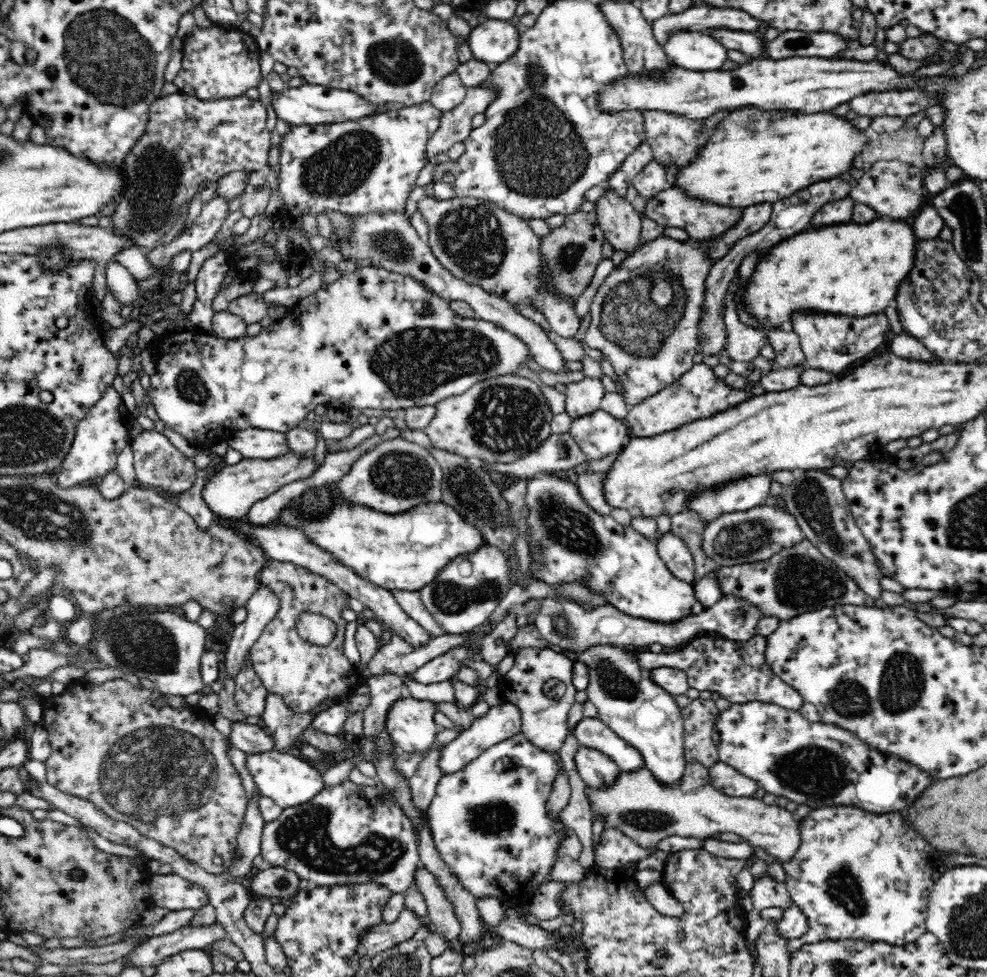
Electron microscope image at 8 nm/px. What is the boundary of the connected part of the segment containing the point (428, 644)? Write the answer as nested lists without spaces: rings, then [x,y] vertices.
[[[393,633],[389,643],[380,646],[380,648],[372,656],[372,660],[360,670],[361,682],[367,682],[367,680],[372,675],[377,675],[380,673],[394,673],[398,676],[405,675],[408,673],[411,675],[413,672],[416,672],[418,668],[424,666],[430,659],[440,656],[442,653],[445,653],[448,649],[454,647],[470,647],[472,655],[474,655],[474,660],[477,656],[480,655],[480,648],[482,646],[483,638],[486,636],[486,633],[482,634],[467,634],[462,636],[460,634],[443,634],[441,636],[432,637],[429,641],[426,641],[423,645],[419,647],[414,647],[410,645],[409,642],[406,642],[402,637],[398,636],[396,633]]]

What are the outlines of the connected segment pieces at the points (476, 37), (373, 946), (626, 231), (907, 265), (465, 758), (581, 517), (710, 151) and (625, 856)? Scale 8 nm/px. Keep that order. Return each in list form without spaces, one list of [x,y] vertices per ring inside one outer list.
[[[486,18],[467,38],[473,58],[492,66],[508,60],[519,47],[520,28],[510,20]]]
[[[404,908],[394,923],[382,922],[374,925],[359,938],[359,959],[364,958],[364,956],[372,959],[375,956],[378,956],[381,952],[396,947],[398,943],[408,940],[422,926],[423,925],[420,923],[419,916],[416,916],[409,908]]]
[[[612,188],[596,202],[596,215],[600,228],[604,231],[606,240],[614,250],[632,254],[640,244],[642,216],[628,202],[623,194],[618,194]]]
[[[876,218],[866,224],[854,222],[840,225],[809,227],[774,244],[760,257],[742,295],[746,311],[768,329],[780,329],[795,312],[824,311],[853,317],[875,315],[890,306],[896,298],[898,286],[908,278],[916,260],[919,238],[913,226],[905,220]]]
[[[501,702],[499,705],[490,707],[484,716],[474,719],[468,730],[462,730],[455,739],[442,748],[438,757],[438,766],[442,776],[462,770],[466,764],[478,758],[484,750],[488,750],[490,746],[502,740],[512,738],[518,732],[521,732],[521,714],[516,705]]]
[[[544,473],[526,480],[527,495],[525,506],[528,510],[526,526],[532,536],[532,556],[529,570],[534,580],[542,580],[551,587],[563,585],[574,580],[585,580],[589,590],[602,596],[610,605],[621,612],[635,618],[654,620],[655,622],[678,622],[686,616],[692,615],[692,605],[696,602],[692,584],[686,583],[674,576],[666,563],[660,558],[657,544],[650,538],[634,530],[632,525],[620,525],[611,513],[600,515],[596,509],[592,509],[584,497],[580,495],[575,482],[566,478],[551,476]]]
[[[740,107],[730,111],[718,122],[714,135],[700,148],[698,158],[678,170],[674,186],[684,189],[690,197],[706,199],[718,205],[744,208],[776,202],[780,198],[792,196],[794,192],[810,184],[832,180],[850,172],[856,156],[862,154],[864,146],[868,146],[865,132],[857,130],[852,121],[837,116],[832,111],[808,114],[794,110]]]
[[[606,829],[602,835],[600,844],[594,850],[595,866],[612,870],[626,867],[631,863],[638,863],[648,859],[657,848],[641,848],[640,844],[628,839],[628,836],[620,833],[617,829]]]

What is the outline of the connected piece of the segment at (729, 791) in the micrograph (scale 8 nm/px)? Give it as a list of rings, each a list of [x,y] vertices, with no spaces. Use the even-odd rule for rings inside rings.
[[[720,761],[708,768],[712,787],[720,789],[724,795],[732,797],[753,797],[758,790],[758,783],[740,774],[732,766]]]

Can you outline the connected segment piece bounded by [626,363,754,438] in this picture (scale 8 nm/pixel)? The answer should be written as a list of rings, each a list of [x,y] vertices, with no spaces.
[[[694,364],[689,372],[680,376],[674,384],[663,388],[655,396],[644,400],[628,410],[628,427],[636,437],[648,438],[663,432],[676,430],[683,424],[696,420],[708,419],[710,416],[738,407],[744,400],[754,397],[751,391],[737,390],[728,386],[724,379],[716,377],[714,370],[708,364]]]

